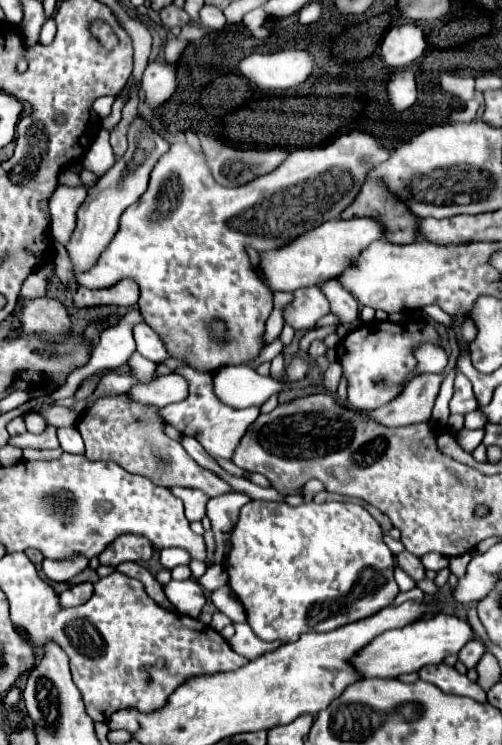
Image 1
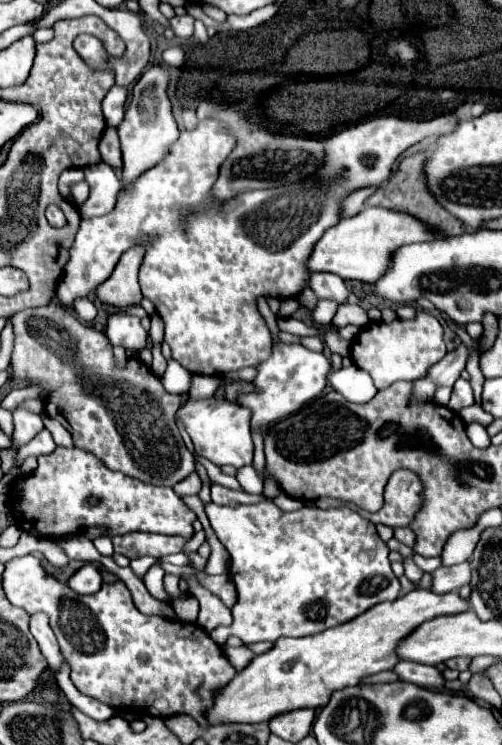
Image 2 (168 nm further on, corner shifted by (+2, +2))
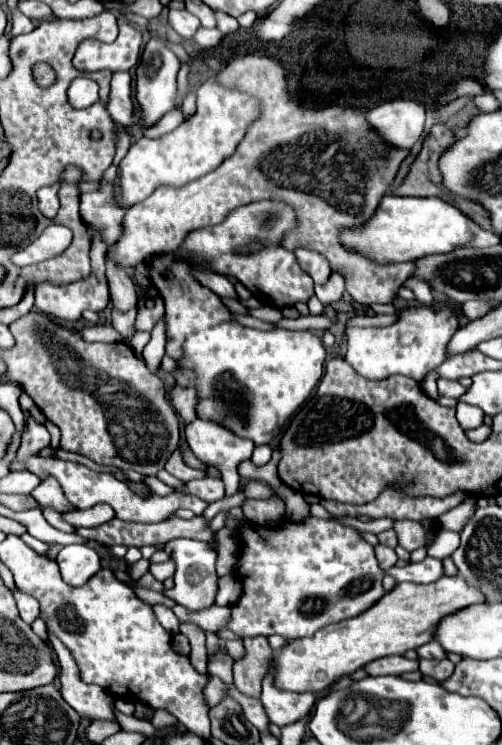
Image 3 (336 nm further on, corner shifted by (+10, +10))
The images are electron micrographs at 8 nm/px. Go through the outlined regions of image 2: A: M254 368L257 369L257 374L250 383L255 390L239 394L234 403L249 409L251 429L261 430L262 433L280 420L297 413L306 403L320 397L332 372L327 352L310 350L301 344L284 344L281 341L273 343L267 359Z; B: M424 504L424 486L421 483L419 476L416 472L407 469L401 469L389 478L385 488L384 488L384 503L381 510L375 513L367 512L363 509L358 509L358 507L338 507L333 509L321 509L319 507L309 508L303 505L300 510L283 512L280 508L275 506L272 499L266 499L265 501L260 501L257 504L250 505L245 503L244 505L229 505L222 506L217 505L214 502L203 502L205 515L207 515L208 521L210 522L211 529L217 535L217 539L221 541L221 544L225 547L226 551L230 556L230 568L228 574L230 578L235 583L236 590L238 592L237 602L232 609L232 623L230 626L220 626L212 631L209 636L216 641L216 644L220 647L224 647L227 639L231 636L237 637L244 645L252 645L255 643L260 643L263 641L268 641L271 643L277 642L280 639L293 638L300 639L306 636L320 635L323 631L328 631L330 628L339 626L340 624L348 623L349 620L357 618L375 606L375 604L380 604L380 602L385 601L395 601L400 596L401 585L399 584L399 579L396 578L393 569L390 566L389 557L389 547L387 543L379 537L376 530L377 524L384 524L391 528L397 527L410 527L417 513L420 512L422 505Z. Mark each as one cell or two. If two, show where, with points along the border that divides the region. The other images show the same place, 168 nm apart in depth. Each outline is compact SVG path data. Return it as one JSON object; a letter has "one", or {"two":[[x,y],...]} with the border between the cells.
{"A":"one","B":{"two":[[353,507],[362,517],[376,524]]}}

